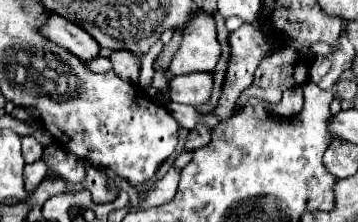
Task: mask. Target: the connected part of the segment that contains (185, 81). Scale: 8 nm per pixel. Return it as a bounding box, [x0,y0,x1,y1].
[171,73,213,105]

